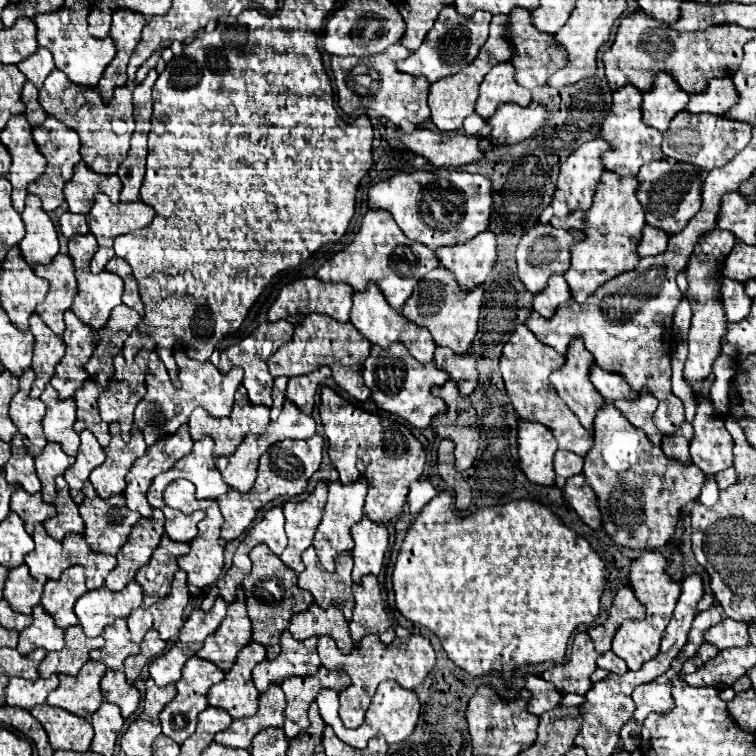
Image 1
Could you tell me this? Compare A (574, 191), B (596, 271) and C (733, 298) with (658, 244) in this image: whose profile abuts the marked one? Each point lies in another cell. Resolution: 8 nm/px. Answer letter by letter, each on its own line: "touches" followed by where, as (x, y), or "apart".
A: apart
B: touches (639, 241)
C: apart

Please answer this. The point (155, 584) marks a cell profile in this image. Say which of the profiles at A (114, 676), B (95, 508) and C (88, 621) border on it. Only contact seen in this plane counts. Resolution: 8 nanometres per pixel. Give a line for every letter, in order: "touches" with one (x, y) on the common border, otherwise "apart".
A: apart
B: apart
C: touches (141, 587)

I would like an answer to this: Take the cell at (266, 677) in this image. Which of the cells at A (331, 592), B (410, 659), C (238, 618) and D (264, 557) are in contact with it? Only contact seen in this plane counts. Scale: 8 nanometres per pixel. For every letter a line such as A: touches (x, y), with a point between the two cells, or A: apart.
A: apart
B: touches (317, 651)
C: apart
D: touches (280, 647)

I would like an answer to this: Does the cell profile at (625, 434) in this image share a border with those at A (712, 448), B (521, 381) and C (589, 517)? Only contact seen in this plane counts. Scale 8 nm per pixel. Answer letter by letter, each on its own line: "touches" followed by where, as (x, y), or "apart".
A: touches (704, 477)
B: touches (591, 447)
C: touches (596, 499)

